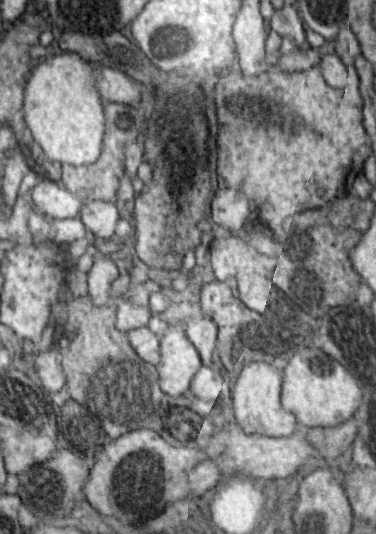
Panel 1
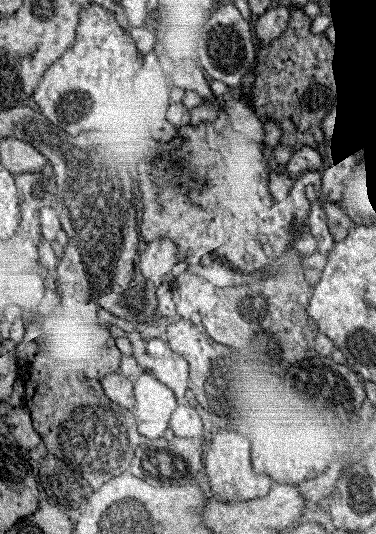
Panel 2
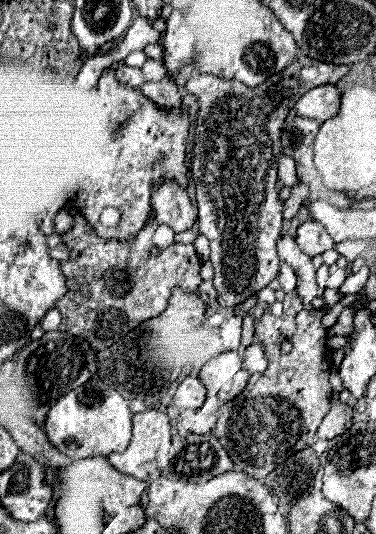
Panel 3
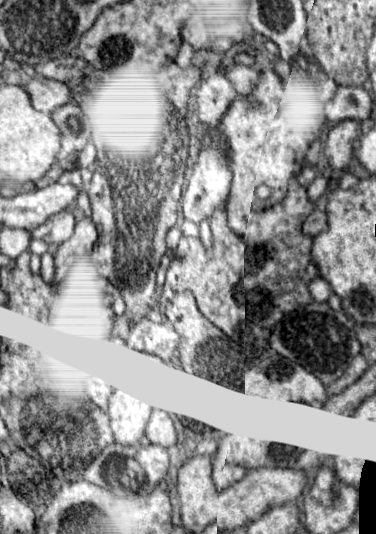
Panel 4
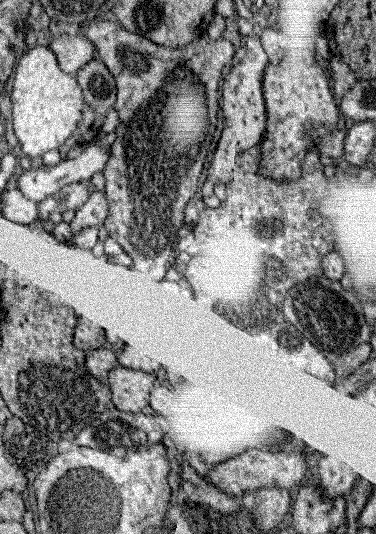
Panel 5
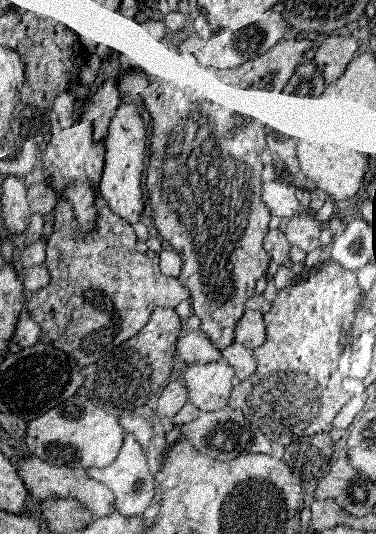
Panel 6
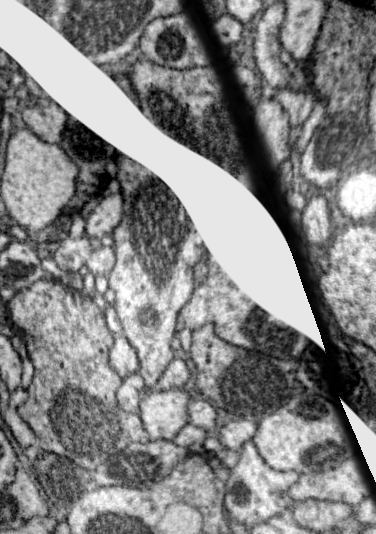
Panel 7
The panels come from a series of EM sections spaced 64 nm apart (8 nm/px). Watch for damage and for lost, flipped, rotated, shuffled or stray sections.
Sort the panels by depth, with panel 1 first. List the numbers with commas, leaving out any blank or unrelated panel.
1, 2, 3, 4, 5, 6, 7

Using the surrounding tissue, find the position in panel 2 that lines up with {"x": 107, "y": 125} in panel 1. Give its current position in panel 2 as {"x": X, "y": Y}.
{"x": 21, "y": 197}

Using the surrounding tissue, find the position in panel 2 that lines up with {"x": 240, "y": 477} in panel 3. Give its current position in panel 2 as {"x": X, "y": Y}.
{"x": 116, "y": 483}

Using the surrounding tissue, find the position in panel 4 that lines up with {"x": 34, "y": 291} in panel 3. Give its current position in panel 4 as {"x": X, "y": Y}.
{"x": 338, "y": 265}

